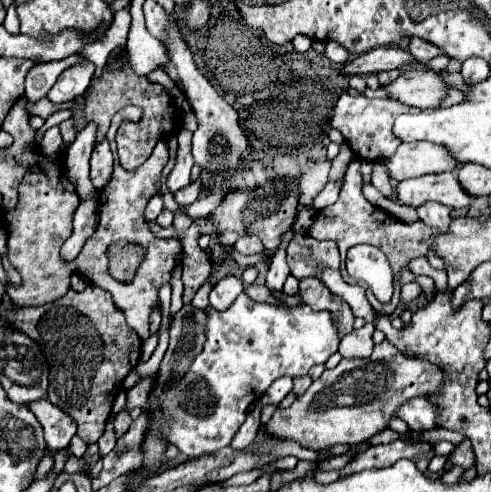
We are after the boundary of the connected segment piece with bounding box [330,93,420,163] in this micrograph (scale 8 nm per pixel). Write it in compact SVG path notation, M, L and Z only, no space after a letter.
M344 93L344 95L340 95L340 99L338 99L338 103L332 111L330 127L338 129L344 135L344 139L348 141L348 145L356 153L356 157L374 163L374 161L380 161L380 159L384 161L390 155L394 155L394 151L400 143L392 135L394 119L402 113L418 113L418 111L420 109L406 107L404 103L398 103L398 101L392 101L392 99L368 99L364 95L352 97L352 95Z

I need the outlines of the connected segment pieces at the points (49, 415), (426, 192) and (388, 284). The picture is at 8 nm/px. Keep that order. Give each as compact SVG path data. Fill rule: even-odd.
M46 397L26 405L38 419L44 429L44 439L50 451L60 451L70 445L70 439L76 435L76 421L66 415L62 409L54 407Z
M452 171L406 179L398 185L396 195L402 205L410 205L414 209L418 209L422 203L428 203L428 201L436 201L452 209L464 209L474 199L466 195L466 191L462 191Z
M354 245L354 247L350 247L348 257L346 257L346 269L348 269L348 275L354 277L356 281L358 279L366 281L380 303L388 303L392 299L394 273L392 273L392 269L388 265L386 255L382 255L382 251L378 247L374 247L374 245Z

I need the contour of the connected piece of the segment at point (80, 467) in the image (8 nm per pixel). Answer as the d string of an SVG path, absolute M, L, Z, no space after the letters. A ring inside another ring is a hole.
M71 455L64 466L64 471L70 474L85 473L87 468L88 465L83 458L77 458Z

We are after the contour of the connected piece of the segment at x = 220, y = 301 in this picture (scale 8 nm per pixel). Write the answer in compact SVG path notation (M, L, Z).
M224 277L222 281L218 281L214 285L214 291L210 293L210 305L218 311L224 311L236 301L236 297L242 291L244 291L244 287L238 277Z

